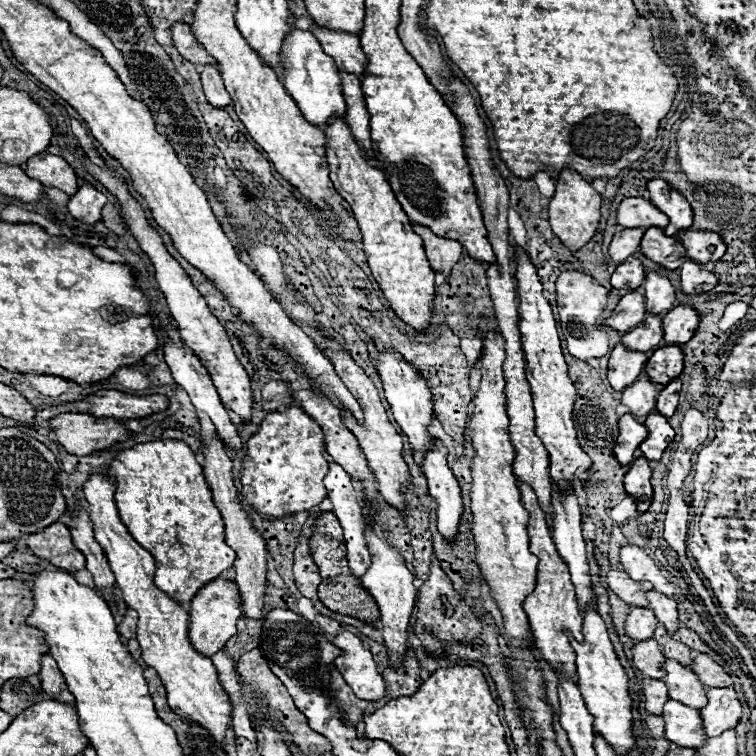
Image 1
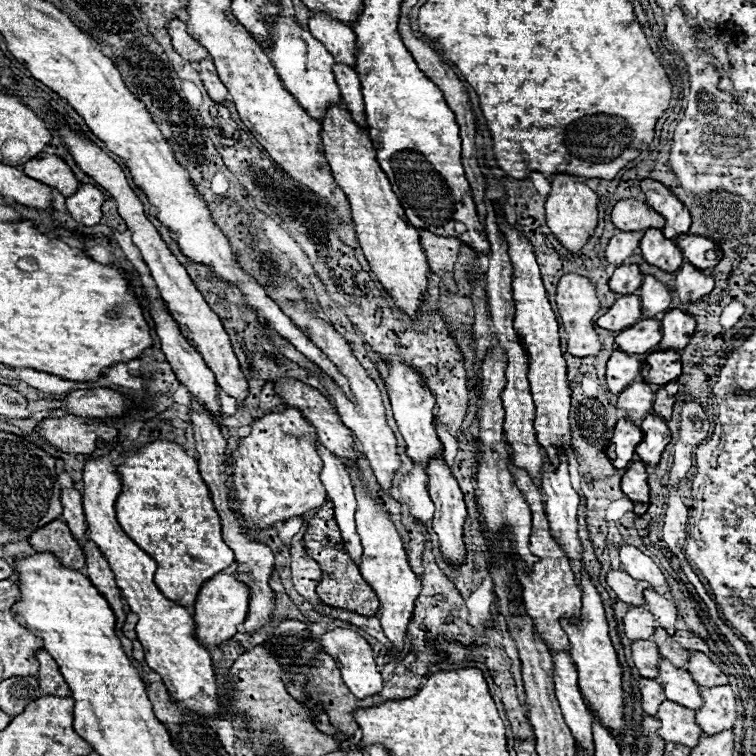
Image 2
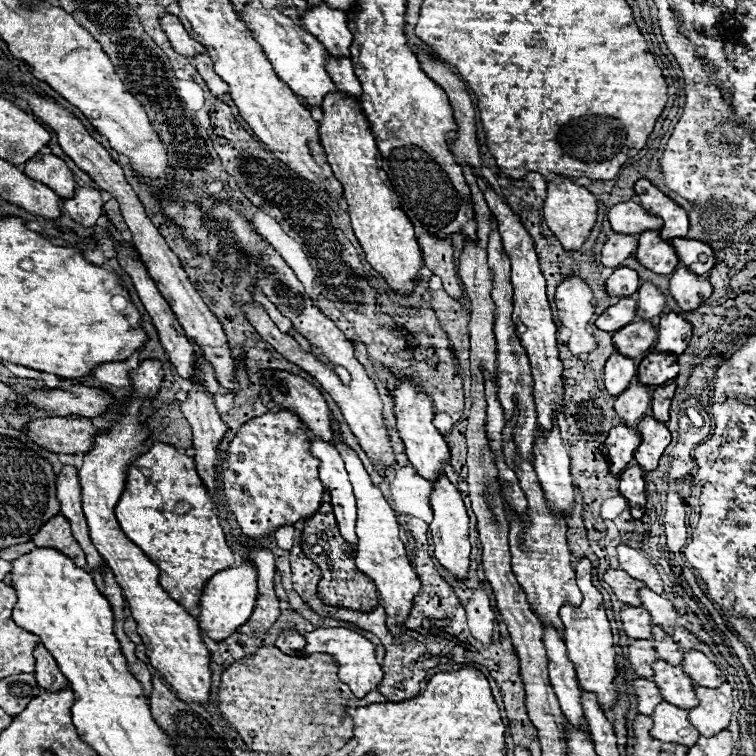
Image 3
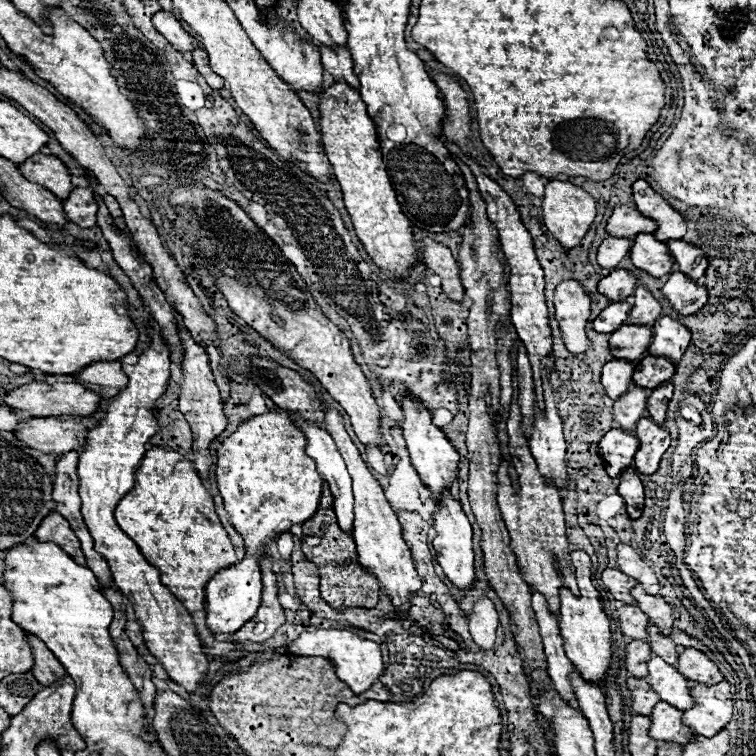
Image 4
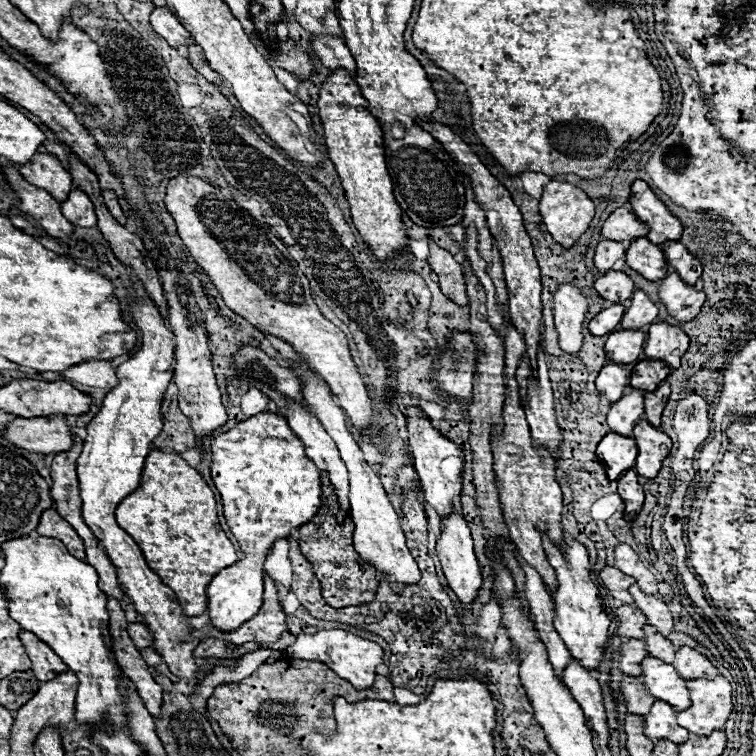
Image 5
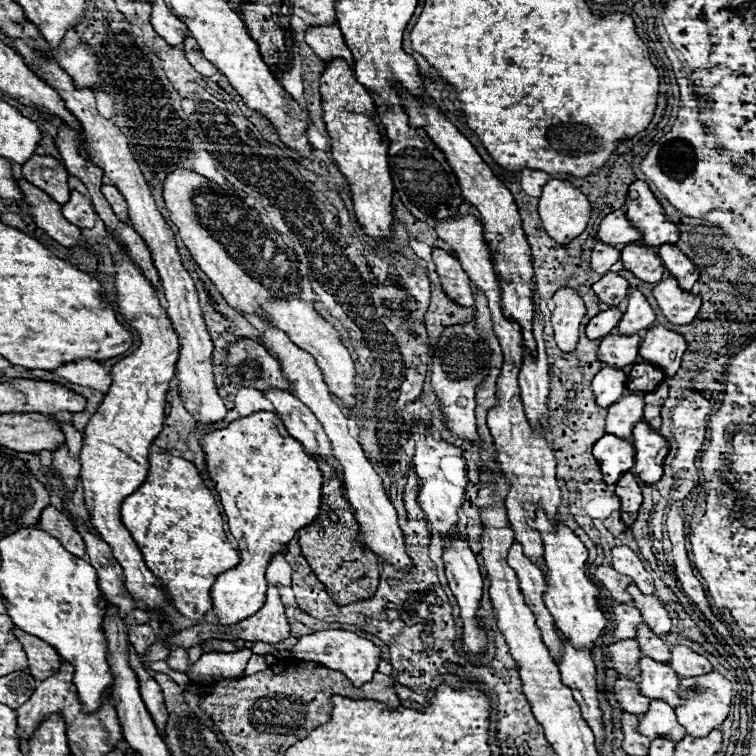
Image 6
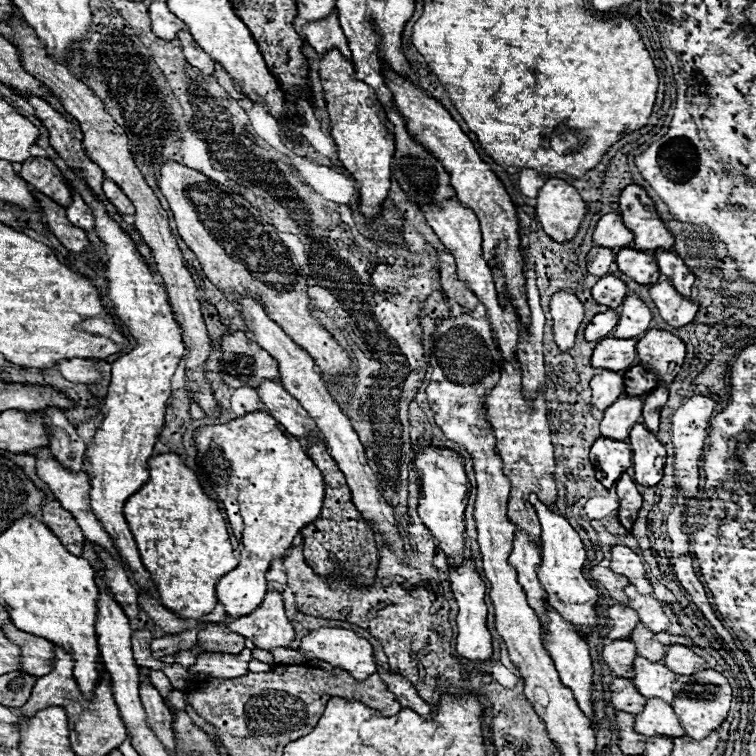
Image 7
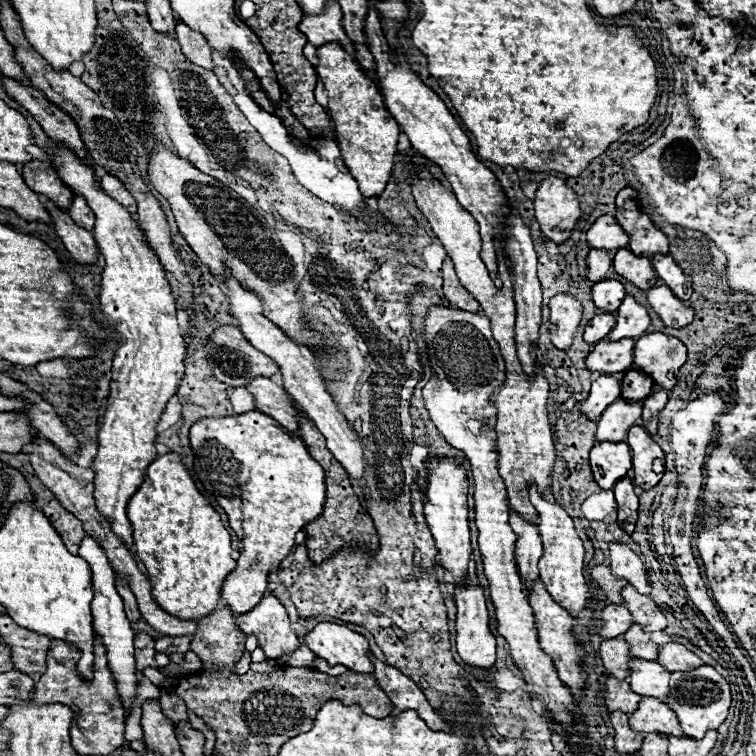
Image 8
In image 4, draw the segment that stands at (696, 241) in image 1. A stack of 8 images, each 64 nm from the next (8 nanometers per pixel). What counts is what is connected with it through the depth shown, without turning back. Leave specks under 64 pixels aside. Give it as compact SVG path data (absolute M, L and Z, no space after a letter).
M666 242L680 272L684 272L686 276L698 280L710 266L708 262L708 254L704 254L704 250L698 250L698 246L692 246L690 242Z

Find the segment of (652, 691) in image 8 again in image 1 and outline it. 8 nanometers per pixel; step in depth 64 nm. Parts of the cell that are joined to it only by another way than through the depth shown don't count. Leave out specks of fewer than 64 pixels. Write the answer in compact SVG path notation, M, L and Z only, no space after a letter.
M666 660L662 668L666 670L664 682L668 684L670 698L700 710L700 706L704 706L704 684L698 680L698 676L676 660Z

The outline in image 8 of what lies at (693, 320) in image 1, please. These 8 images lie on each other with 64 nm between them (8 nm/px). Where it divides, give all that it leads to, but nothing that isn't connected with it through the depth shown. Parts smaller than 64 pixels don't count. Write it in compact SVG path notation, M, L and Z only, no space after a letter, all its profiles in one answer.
M644 334L634 346L634 364L644 370L660 388L672 390L676 372L686 362L686 346L668 334Z

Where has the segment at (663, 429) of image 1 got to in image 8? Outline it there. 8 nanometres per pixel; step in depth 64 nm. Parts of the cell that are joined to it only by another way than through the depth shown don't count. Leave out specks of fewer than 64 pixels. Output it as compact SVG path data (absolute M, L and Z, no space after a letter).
M632 426L628 434L628 446L632 448L632 468L636 472L634 484L644 490L656 486L664 474L664 452L652 440L642 426Z

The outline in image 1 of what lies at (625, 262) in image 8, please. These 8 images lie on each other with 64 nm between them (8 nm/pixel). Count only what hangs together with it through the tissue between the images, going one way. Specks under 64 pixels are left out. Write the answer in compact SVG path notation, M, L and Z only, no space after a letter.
M648 228L642 238L642 254L652 262L666 266L668 270L676 270L686 260L686 250L678 238L668 238L660 228Z

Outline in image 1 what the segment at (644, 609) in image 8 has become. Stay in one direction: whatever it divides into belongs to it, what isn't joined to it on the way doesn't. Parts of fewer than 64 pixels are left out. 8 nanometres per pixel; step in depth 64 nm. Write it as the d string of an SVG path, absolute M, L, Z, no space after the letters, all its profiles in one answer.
M650 590L646 594L648 602L650 602L650 608L654 610L656 618L660 624L664 624L664 628L674 634L678 628L680 628L680 620L678 620L678 608L676 608L676 600L660 594L660 592L654 592Z

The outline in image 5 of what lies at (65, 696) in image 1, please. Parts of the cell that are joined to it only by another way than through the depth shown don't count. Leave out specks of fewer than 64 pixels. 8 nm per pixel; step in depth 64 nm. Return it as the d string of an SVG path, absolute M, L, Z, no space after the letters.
M20 632L20 640L26 646L26 652L32 660L32 672L36 674L38 680L48 682L52 678L56 678L56 674L66 672L66 664L52 652L52 648L48 648L48 644L40 642L34 634L28 632Z

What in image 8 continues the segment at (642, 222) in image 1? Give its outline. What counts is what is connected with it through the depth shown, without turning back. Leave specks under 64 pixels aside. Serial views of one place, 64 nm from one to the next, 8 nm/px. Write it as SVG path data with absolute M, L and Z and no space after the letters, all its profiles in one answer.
M612 214L600 216L592 228L588 230L588 244L590 248L600 248L600 250L620 250L626 248L630 242L628 234L622 230L618 220Z

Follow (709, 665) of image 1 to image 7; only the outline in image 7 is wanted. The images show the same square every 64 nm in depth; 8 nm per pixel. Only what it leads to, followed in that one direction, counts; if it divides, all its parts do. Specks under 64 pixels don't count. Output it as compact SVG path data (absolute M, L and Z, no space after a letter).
M672 644L666 646L666 658L664 664L676 672L676 674L696 674L696 670L704 670L708 668L706 660L696 656L690 648L682 646L682 644Z

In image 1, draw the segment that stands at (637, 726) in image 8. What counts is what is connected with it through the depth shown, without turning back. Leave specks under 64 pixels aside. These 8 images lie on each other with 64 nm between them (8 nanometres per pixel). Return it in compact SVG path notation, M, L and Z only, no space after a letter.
M668 700L664 704L664 738L668 738L672 744L684 746L684 748L700 748L706 742L706 730L702 726L700 712L694 708L684 706L682 702Z

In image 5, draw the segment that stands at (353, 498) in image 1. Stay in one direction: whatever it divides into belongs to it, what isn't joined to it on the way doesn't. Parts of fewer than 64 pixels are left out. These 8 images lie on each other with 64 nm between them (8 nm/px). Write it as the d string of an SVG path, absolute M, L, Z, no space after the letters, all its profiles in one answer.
M300 404L288 406L284 412L284 418L288 420L290 428L298 434L298 438L306 446L306 456L314 460L314 464L328 472L328 478L334 486L334 492L340 502L340 522L344 522L350 516L350 498L348 498L348 470L344 462L340 460L340 454L336 450L336 444L332 438L328 438L328 432L318 422L318 418L302 408Z

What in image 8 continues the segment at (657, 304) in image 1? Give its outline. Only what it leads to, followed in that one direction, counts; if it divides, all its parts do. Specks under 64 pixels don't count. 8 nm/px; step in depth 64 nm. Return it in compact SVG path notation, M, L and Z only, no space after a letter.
M626 296L616 312L618 322L610 330L608 338L610 340L622 340L622 338L640 338L648 326L650 326L650 316L642 304L638 304L632 296Z

